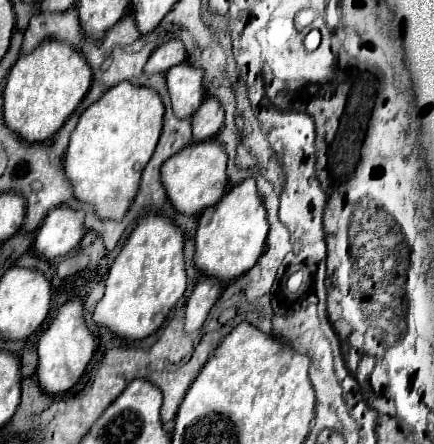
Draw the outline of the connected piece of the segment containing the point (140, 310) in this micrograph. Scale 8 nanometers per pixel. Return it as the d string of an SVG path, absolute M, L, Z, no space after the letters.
M148 213L146 217L142 217L138 225L134 227L134 231L130 233L130 237L126 239L112 267L108 269L106 293L98 301L92 319L98 325L108 327L110 331L114 331L118 337L124 337L124 339L144 339L150 333L154 333L164 323L170 309L186 291L186 269L184 269L182 249L184 249L184 233L178 225L174 225L168 217L154 215L154 213Z

